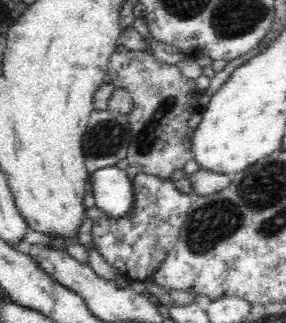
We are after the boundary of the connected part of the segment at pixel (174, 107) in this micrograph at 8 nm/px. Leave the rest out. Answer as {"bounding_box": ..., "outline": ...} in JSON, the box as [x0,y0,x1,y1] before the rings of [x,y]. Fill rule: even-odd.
{"bounding_box":[107,44,198,179],"outline":[[[120,44],[110,57],[107,74],[115,88],[125,89],[132,95],[126,156],[129,166],[163,179],[168,179],[176,170],[183,170],[184,164],[192,159],[188,121],[198,106],[196,96],[192,96],[195,79],[184,77],[178,66],[160,61],[151,51],[130,50]]]}

